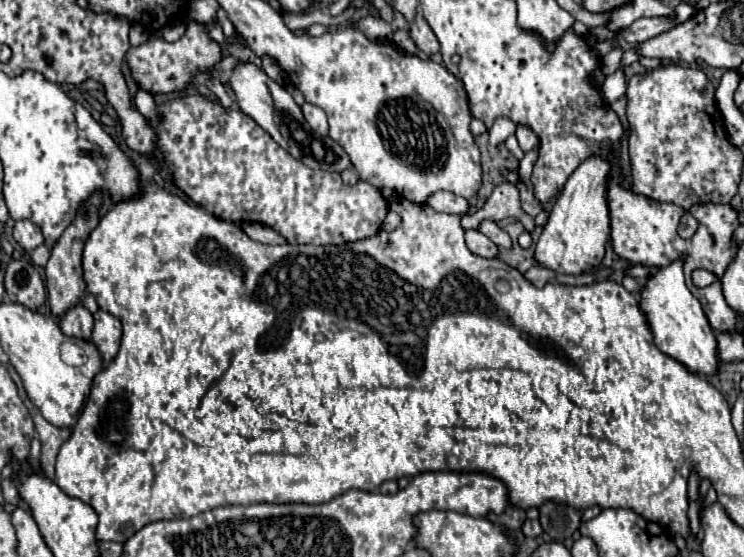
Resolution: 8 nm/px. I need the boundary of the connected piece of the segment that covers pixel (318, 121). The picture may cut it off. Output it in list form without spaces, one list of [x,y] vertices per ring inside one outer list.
[[[305,102],[303,106],[303,116],[305,116],[305,120],[307,120],[307,124],[317,132],[317,134],[321,134],[321,136],[325,136],[327,132],[329,132],[329,124],[327,124],[327,114],[319,108],[319,106],[315,106],[315,104],[309,104],[309,102]]]

